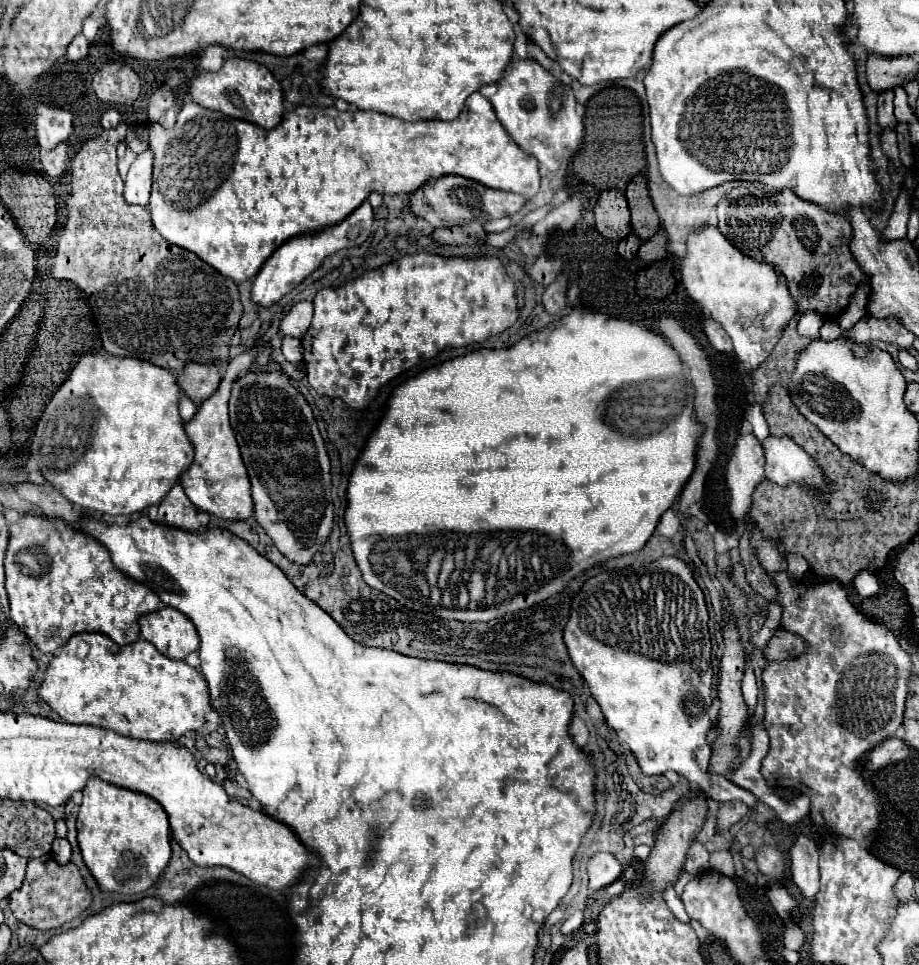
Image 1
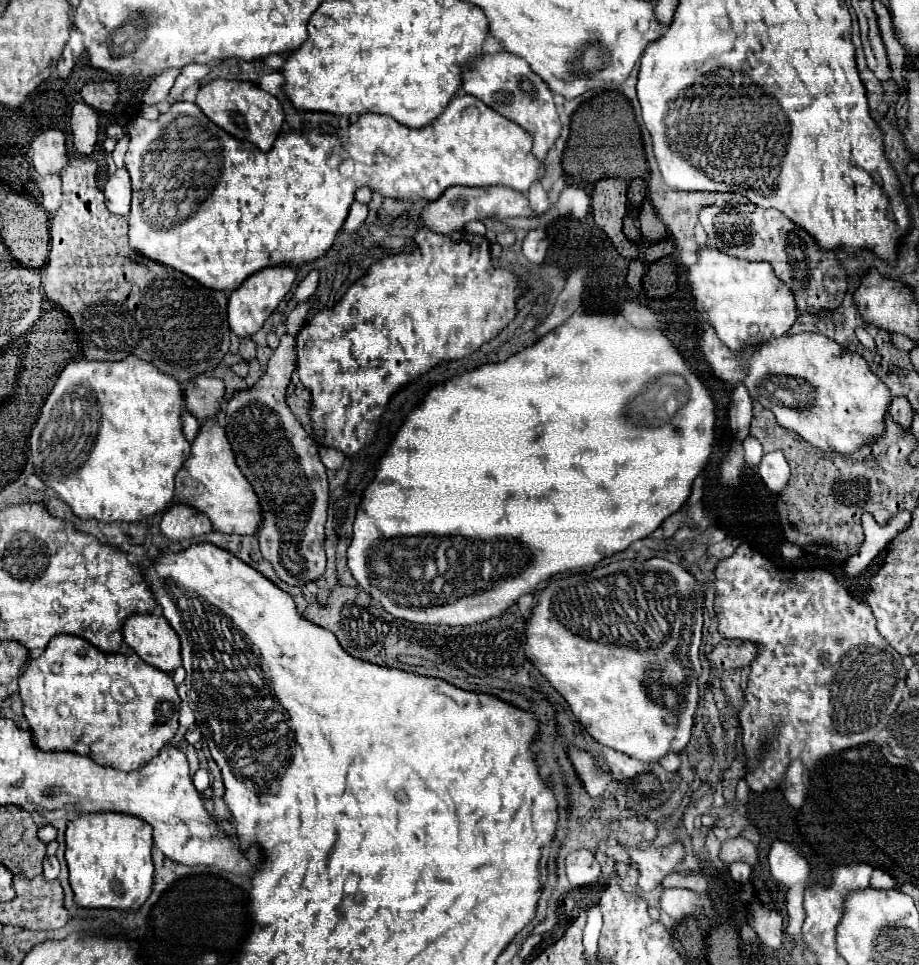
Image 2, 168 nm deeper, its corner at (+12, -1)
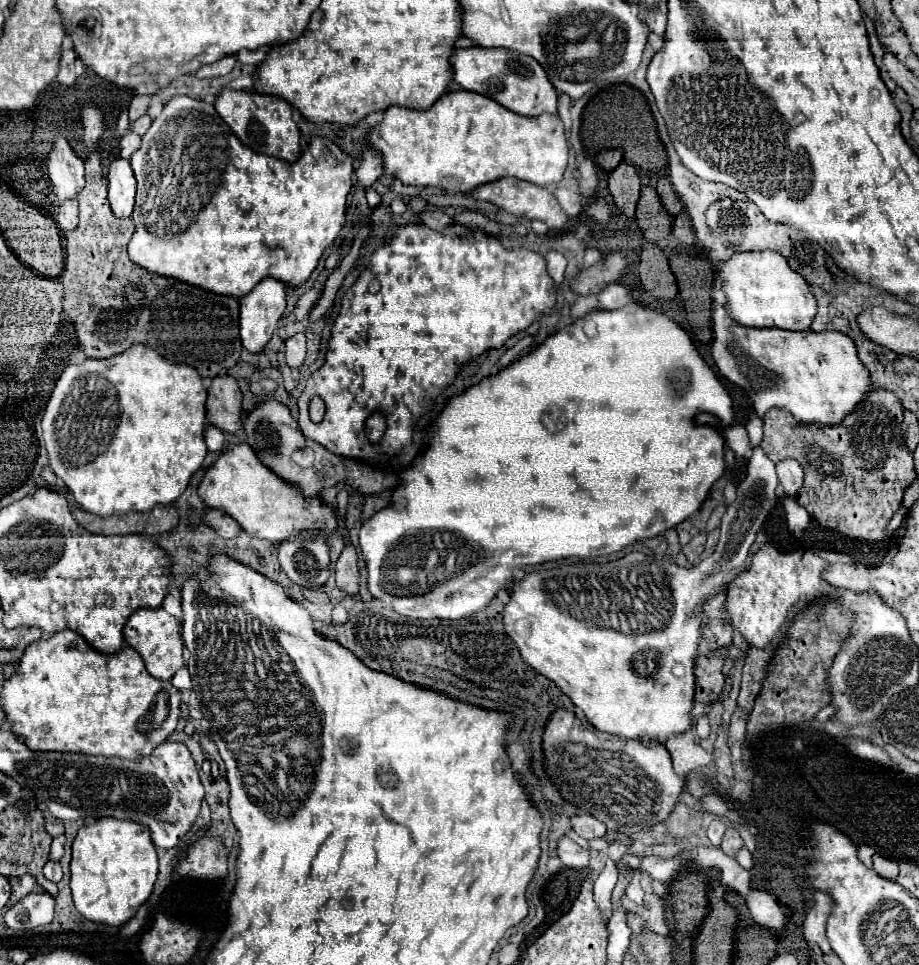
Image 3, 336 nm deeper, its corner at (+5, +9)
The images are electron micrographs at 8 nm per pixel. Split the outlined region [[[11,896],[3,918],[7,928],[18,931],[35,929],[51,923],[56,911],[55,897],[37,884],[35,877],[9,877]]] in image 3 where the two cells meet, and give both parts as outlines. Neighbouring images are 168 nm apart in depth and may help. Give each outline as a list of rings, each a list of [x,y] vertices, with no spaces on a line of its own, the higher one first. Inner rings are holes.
[[[24,875],[21,877],[9,877],[11,882],[11,896],[6,904],[7,908],[11,908],[19,900],[23,899],[24,896],[34,893],[42,893],[42,888],[37,884],[35,877],[31,875]]]
[[[42,891],[28,894],[11,908],[6,908],[3,918],[7,928],[22,931],[51,923],[55,911],[55,897]]]

